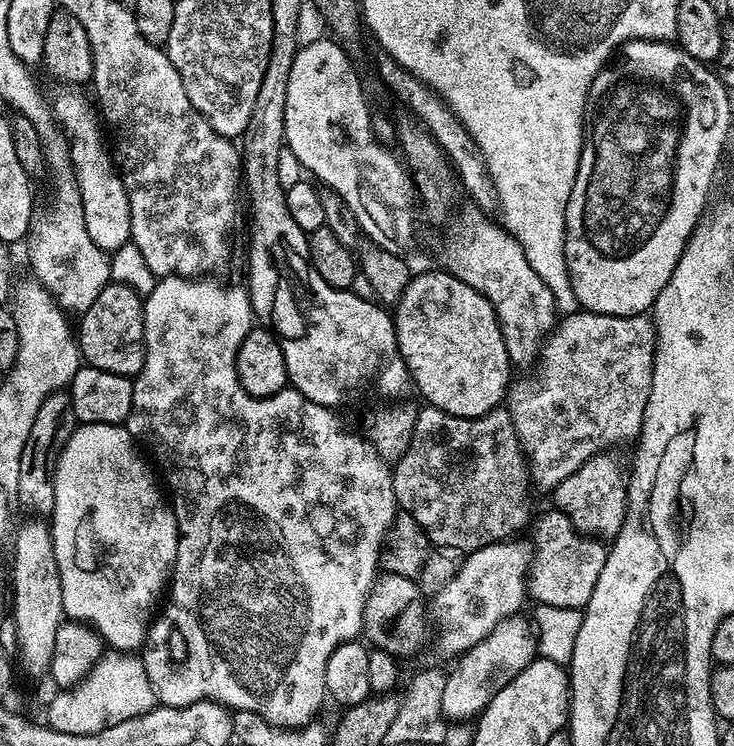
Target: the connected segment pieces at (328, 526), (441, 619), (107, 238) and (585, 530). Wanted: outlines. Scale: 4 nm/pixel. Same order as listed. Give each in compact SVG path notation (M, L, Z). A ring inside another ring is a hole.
M165 276L157 279L153 292L143 297L144 365L132 380L134 402L130 406L126 427L141 445L148 444L149 450L156 455L158 468L160 463L159 471L168 475L170 503L178 522L178 554L166 592L169 604L165 603L164 613L162 608L148 625L142 659L150 686L161 705L181 708L199 700L213 700L229 710L250 710L275 728L297 730L313 723L326 701L326 662L330 662L330 654L334 654L340 644L356 640L361 635L364 606L368 590L380 568L384 535L398 511L392 489L392 468L377 456L371 444L361 435L351 436L333 409L310 402L295 388L286 387L273 396L251 396L242 390L242 382L238 382L236 351L254 327L252 303L243 287L224 289L214 283L210 278Z
M509 538L501 540L499 544L482 546L478 550L467 553L458 574L454 574L454 578L450 578L450 582L446 582L446 586L442 586L442 590L438 590L431 597L430 620L431 623L432 620L436 623L436 648L442 655L453 656L453 658L463 656L472 647L482 642L505 617L515 616L521 611L519 608L523 606L524 600L526 601L530 548L527 543L515 544L516 542L515 539Z
M62 96L53 103L56 119L68 136L72 149L71 167L76 170L80 190L79 203L83 208L86 230L94 244L105 252L113 252L129 243L130 230L129 196L126 194L123 175L115 159L108 154L102 140L99 117L94 108L80 96Z
M601 454L590 458L582 466L578 466L578 470L574 470L574 474L570 474L570 478L562 478L562 482L558 482L556 488L551 489L550 496L554 503L555 511L566 514L570 518L570 522L577 528L583 536L599 538L604 542L611 542L622 530L624 525L624 515L628 509L628 486L626 483L625 473L620 473L620 468L611 460L611 455Z

